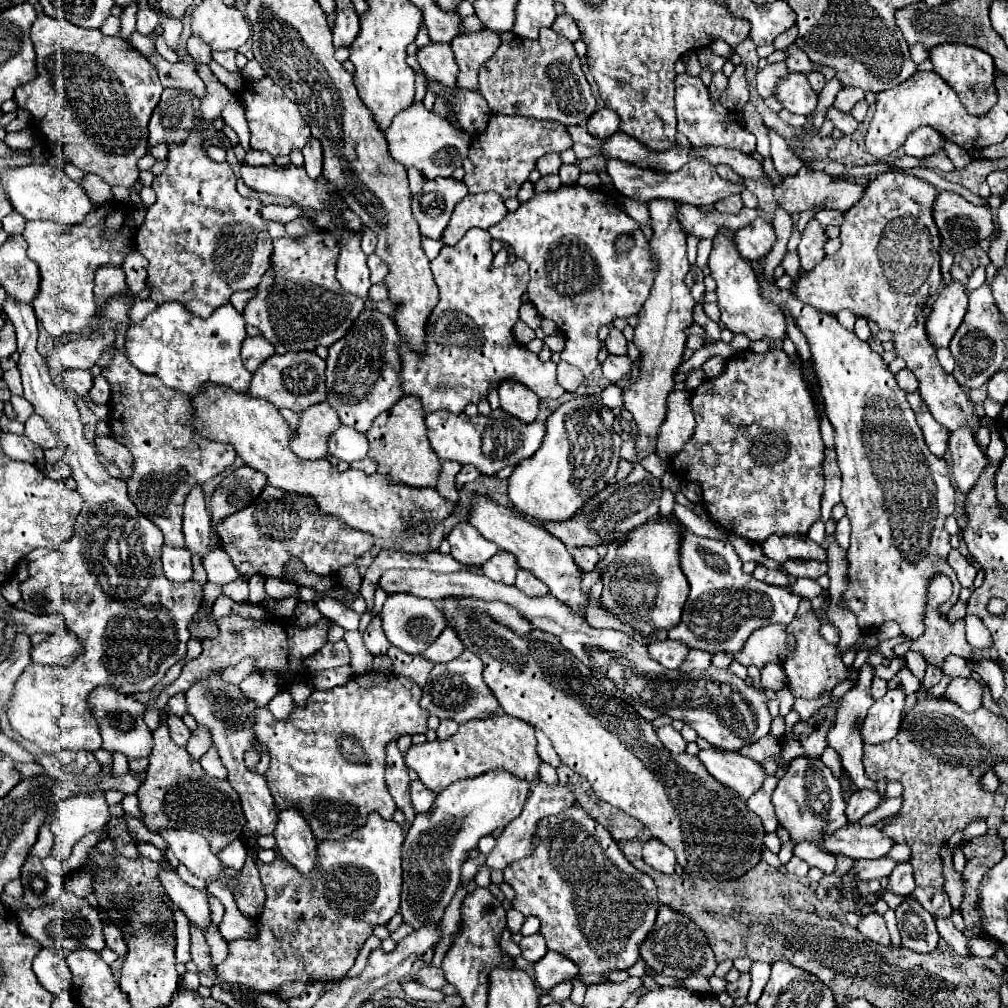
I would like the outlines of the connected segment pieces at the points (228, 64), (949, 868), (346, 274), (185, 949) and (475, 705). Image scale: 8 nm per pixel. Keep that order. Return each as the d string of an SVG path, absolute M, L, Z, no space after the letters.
M235 50L231 52L213 52L213 60L217 62L217 64L221 64L225 70L229 70L229 72L239 72L239 68L237 68L237 64L235 64Z
M945 846L945 850L943 850L943 856L945 856L945 880L947 880L947 884L945 884L945 892L947 892L947 896L949 896L949 902L951 902L953 910L955 910L955 912L961 912L965 880L961 878L961 874L955 872L953 862L951 862L953 854L947 850L947 846Z
M341 230L335 232L335 234L337 234L339 242L341 242L341 252L343 252L343 256L339 256L339 262L337 262L337 280L339 280L341 288L347 290L347 292L351 292L351 294L355 294L357 298L361 298L363 304L365 304L365 310L375 310L373 300L369 298L369 288L371 288L373 284L371 284L371 280L369 280L367 256L365 256L363 250L361 250L361 236L351 236L349 232L341 232Z
M181 910L177 912L177 962L187 964L191 962L191 934L189 934L189 922L185 922L185 914Z
M463 650L461 656L457 656L451 662L445 664L435 664L431 670L431 676L423 688L423 698L421 698L421 708L427 712L435 714L437 718L451 718L455 722L465 722L471 718L489 718L493 716L499 706L497 698L489 694L485 682L483 682L483 662L477 658L477 654Z

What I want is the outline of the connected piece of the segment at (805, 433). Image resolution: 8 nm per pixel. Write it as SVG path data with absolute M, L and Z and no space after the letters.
M781 348L757 354L745 350L727 360L721 376L705 380L691 394L691 408L697 420L693 436L681 452L671 456L669 466L683 482L697 482L707 514L727 532L753 542L763 542L771 534L805 536L813 522L821 518L823 458L825 446L819 432L819 416L809 384L801 370L801 358L789 358Z

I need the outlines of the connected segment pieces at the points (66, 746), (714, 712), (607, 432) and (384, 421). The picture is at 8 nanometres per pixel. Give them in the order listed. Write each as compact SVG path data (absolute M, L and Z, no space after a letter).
M7 296L5 304L3 304L3 312L5 312L5 314L7 314L7 318L13 322L15 332L17 332L19 370L21 370L21 378L23 378L25 400L29 400L29 402L31 402L31 406L33 406L35 414L39 414L41 418L45 418L45 420L51 424L51 428L55 430L55 434L61 438L61 442L65 444L63 460L71 466L71 470L73 470L73 480L77 482L77 492L85 498L83 508L81 508L81 514L79 514L77 524L75 524L75 534L73 534L73 538L71 538L71 540L67 540L67 542L63 542L63 544L60 544L52 552L29 562L28 565L28 578L31 578L31 576L37 576L37 578L39 578L39 582L43 584L43 589L47 591L45 593L47 594L45 595L47 600L51 600L52 602L52 588L61 589L60 591L63 592L63 597L55 597L55 600L61 600L61 604L56 606L59 606L57 607L59 608L59 612L65 616L65 624L67 624L67 628L69 628L69 630L73 630L73 632L77 634L79 642L83 644L83 650L81 650L81 652L79 652L79 656L77 656L77 658L75 658L69 666L65 666L65 668L55 666L55 668L49 668L49 670L47 670L47 668L41 668L41 666L33 666L33 664L31 664L31 672L23 672L23 674L21 674L21 678L17 680L17 692L13 694L13 698L11 698L11 702L9 702L7 718L9 718L9 722L11 722L11 728L13 728L13 730L17 730L23 738L27 738L27 740L35 742L35 744L37 744L39 748L43 748L43 750L97 750L97 748L101 748L101 740L99 740L99 726L97 726L97 722L93 720L93 714L91 714L91 710L89 710L89 706L87 706L87 700L89 700L91 690L93 690L93 688L97 688L97 686L111 686L111 688L113 688L113 690L117 690L117 692L147 692L147 690L151 690L151 688L153 688L153 686L155 686L155 684L157 684L157 682L165 676L165 672L167 672L173 664L177 664L177 662L185 656L185 652L187 652L189 622L191 622L191 616L197 612L197 608L199 608L199 604L201 604L201 584L199 584L199 582L195 582L195 580L189 580L189 582L181 582L181 584L177 584L177 582L173 582L173 580L167 580L167 578L165 578L165 574L163 574L163 570L161 570L161 560L159 560L159 558L161 558L161 546L163 546L163 534L161 534L161 530L159 530L153 522L149 522L143 514L139 514L139 510L133 506L133 502L129 502L125 482L121 482L119 478L109 476L107 468L99 462L95 448L93 448L93 446L85 440L85 436L83 436L83 424L81 424L81 420L79 420L79 408L77 408L75 400L71 398L71 394L53 386L51 376L49 376L49 370L47 370L47 366L43 364L43 356L35 350L35 344L37 344L37 318L35 318L33 306L31 306L31 304L21 304L21 302L19 302L19 300L15 300L13 296Z
M385 570L379 584L379 588L383 588L387 594L395 594L395 592L409 592L415 594L419 598L429 598L429 600L441 600L445 596L475 596L479 600L485 602L505 602L507 606L513 606L515 610L519 610L523 614L525 620L531 622L533 628L545 630L553 636L557 636L561 640L561 644L573 652L585 666L591 668L593 676L609 690L613 690L613 694L625 698L627 702L633 700L633 708L645 718L645 720L655 720L663 714L677 718L685 724L689 724L701 738L705 738L711 746L717 746L721 750L739 750L743 746L749 746L753 742L757 742L759 738L769 734L771 728L771 714L767 708L767 696L763 690L757 690L753 686L747 686L745 680L737 678L735 674L731 674L729 670L721 670L721 668L707 668L707 670L693 670L689 674L681 672L681 670L667 670L665 666L657 664L649 652L647 646L637 642L635 638L631 638L625 632L619 630L611 630L611 628L591 628L587 624L585 618L581 618L581 614L575 614L573 610L569 610L569 606L557 602L557 598L553 598L551 594L547 596L525 596L521 594L515 586L507 586L501 582L493 582L491 578L487 578L485 574L473 574L473 572L455 572L455 574L435 574L429 570Z
M575 396L563 402L547 418L547 434L541 450L521 460L507 478L507 494L513 508L537 522L567 522L589 498L609 486L617 474L621 436L613 430L613 412L597 406L593 398Z
M401 398L393 408L379 414L367 434L369 458L377 462L377 472L385 474L391 482L401 482L413 488L435 488L439 480L441 462L433 452L423 422L425 414L417 398Z

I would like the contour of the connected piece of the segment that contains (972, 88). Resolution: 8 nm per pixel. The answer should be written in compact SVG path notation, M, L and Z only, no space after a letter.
M943 44L941 48L933 48L929 52L933 62L933 70L957 92L965 110L973 116L983 116L989 112L997 102L997 88L995 88L995 64L993 58L979 50L965 44Z

